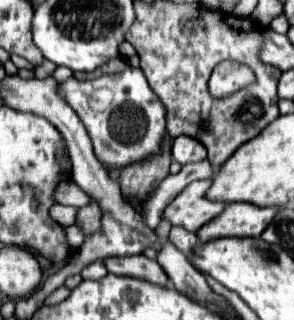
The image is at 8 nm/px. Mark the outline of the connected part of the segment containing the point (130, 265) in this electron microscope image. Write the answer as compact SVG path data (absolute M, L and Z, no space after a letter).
M142 254L140 256L124 256L124 258L106 258L104 264L106 264L108 272L112 272L112 274L132 276L132 278L148 280L152 284L172 288L172 282L160 268L160 264L156 264L156 260L148 260Z

